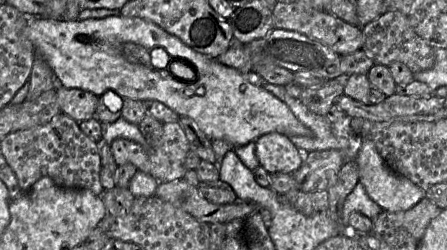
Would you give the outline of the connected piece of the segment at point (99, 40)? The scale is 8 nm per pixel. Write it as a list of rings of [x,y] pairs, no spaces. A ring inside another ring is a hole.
[[[110,16],[102,19],[78,19],[73,21],[51,20],[42,17],[30,17],[28,25],[26,27],[26,36],[33,43],[36,50],[36,55],[43,58],[45,62],[53,70],[58,81],[58,87],[81,89],[83,91],[91,92],[96,96],[101,96],[107,91],[114,91],[123,99],[128,98],[137,101],[159,101],[167,107],[169,107],[170,109],[172,109],[174,112],[176,112],[180,117],[189,117],[193,119],[197,123],[199,128],[202,130],[202,132],[205,134],[205,136],[211,141],[215,139],[224,140],[231,144],[232,147],[240,147],[250,142],[255,142],[260,136],[272,132],[284,134],[286,136],[312,136],[312,131],[297,119],[297,117],[293,114],[290,108],[283,101],[278,99],[276,96],[274,96],[264,88],[252,84],[247,79],[247,77],[240,71],[221,64],[215,58],[211,58],[207,55],[196,52],[195,50],[184,44],[178,37],[167,33],[165,30],[163,30],[161,27],[159,27],[151,21],[144,20],[139,17],[123,16]],[[154,50],[163,50],[170,58],[170,61],[174,59],[182,59],[172,61],[172,63],[182,62],[182,71],[185,76],[188,75],[188,71],[186,70],[186,67],[188,65],[187,62],[192,62],[196,67],[196,73],[194,72],[194,79],[190,82],[182,82],[178,78],[173,77],[173,75],[169,72],[169,68],[166,68],[164,70],[154,68],[151,64],[151,54]]]

